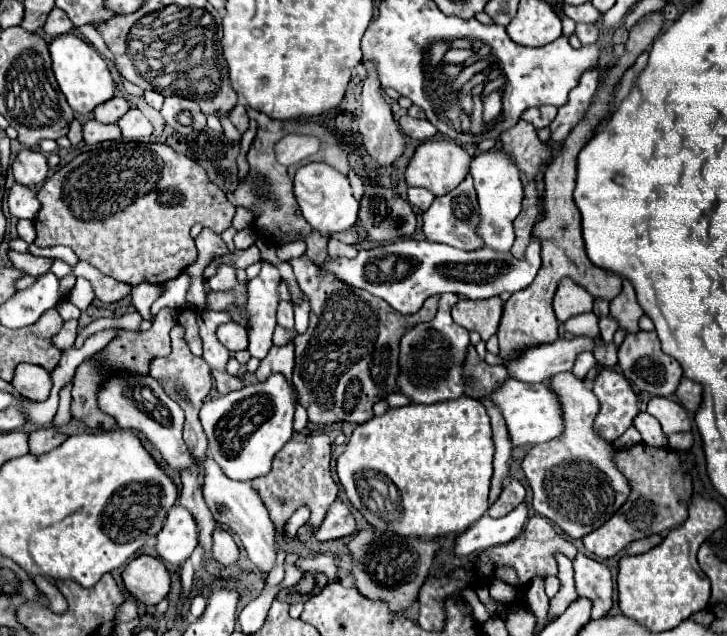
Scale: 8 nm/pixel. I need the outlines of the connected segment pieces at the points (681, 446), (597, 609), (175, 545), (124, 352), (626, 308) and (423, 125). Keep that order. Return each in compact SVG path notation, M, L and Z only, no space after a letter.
M674 433L668 435L668 445L676 451L688 451L692 447L692 433Z
M578 553L573 560L574 575L576 575L576 591L580 597L592 599L592 619L604 617L613 600L613 582L610 569L596 559L590 559L584 553Z
M174 505L156 535L156 553L162 561L182 565L196 549L196 523L182 505Z
M160 309L160 313L154 317L154 323L148 331L126 331L118 329L116 337L98 353L92 357L84 359L74 375L74 387L72 387L72 417L78 421L84 421L92 431L110 431L116 429L118 423L108 417L108 413L102 413L98 407L98 393L104 381L118 373L118 371L128 371L128 373L138 373L138 375L148 375L148 363L154 357L164 357L170 353L170 329L178 319L176 309Z
M624 281L624 289L622 293L610 301L610 317L616 319L618 327L624 329L626 333L636 333L638 329L638 319L644 315L642 307L636 301L636 293L634 287Z
M402 115L398 119L398 125L400 125L402 133L412 139L424 141L424 139L430 139L432 135L436 135L436 127L426 119L412 119L410 115Z

